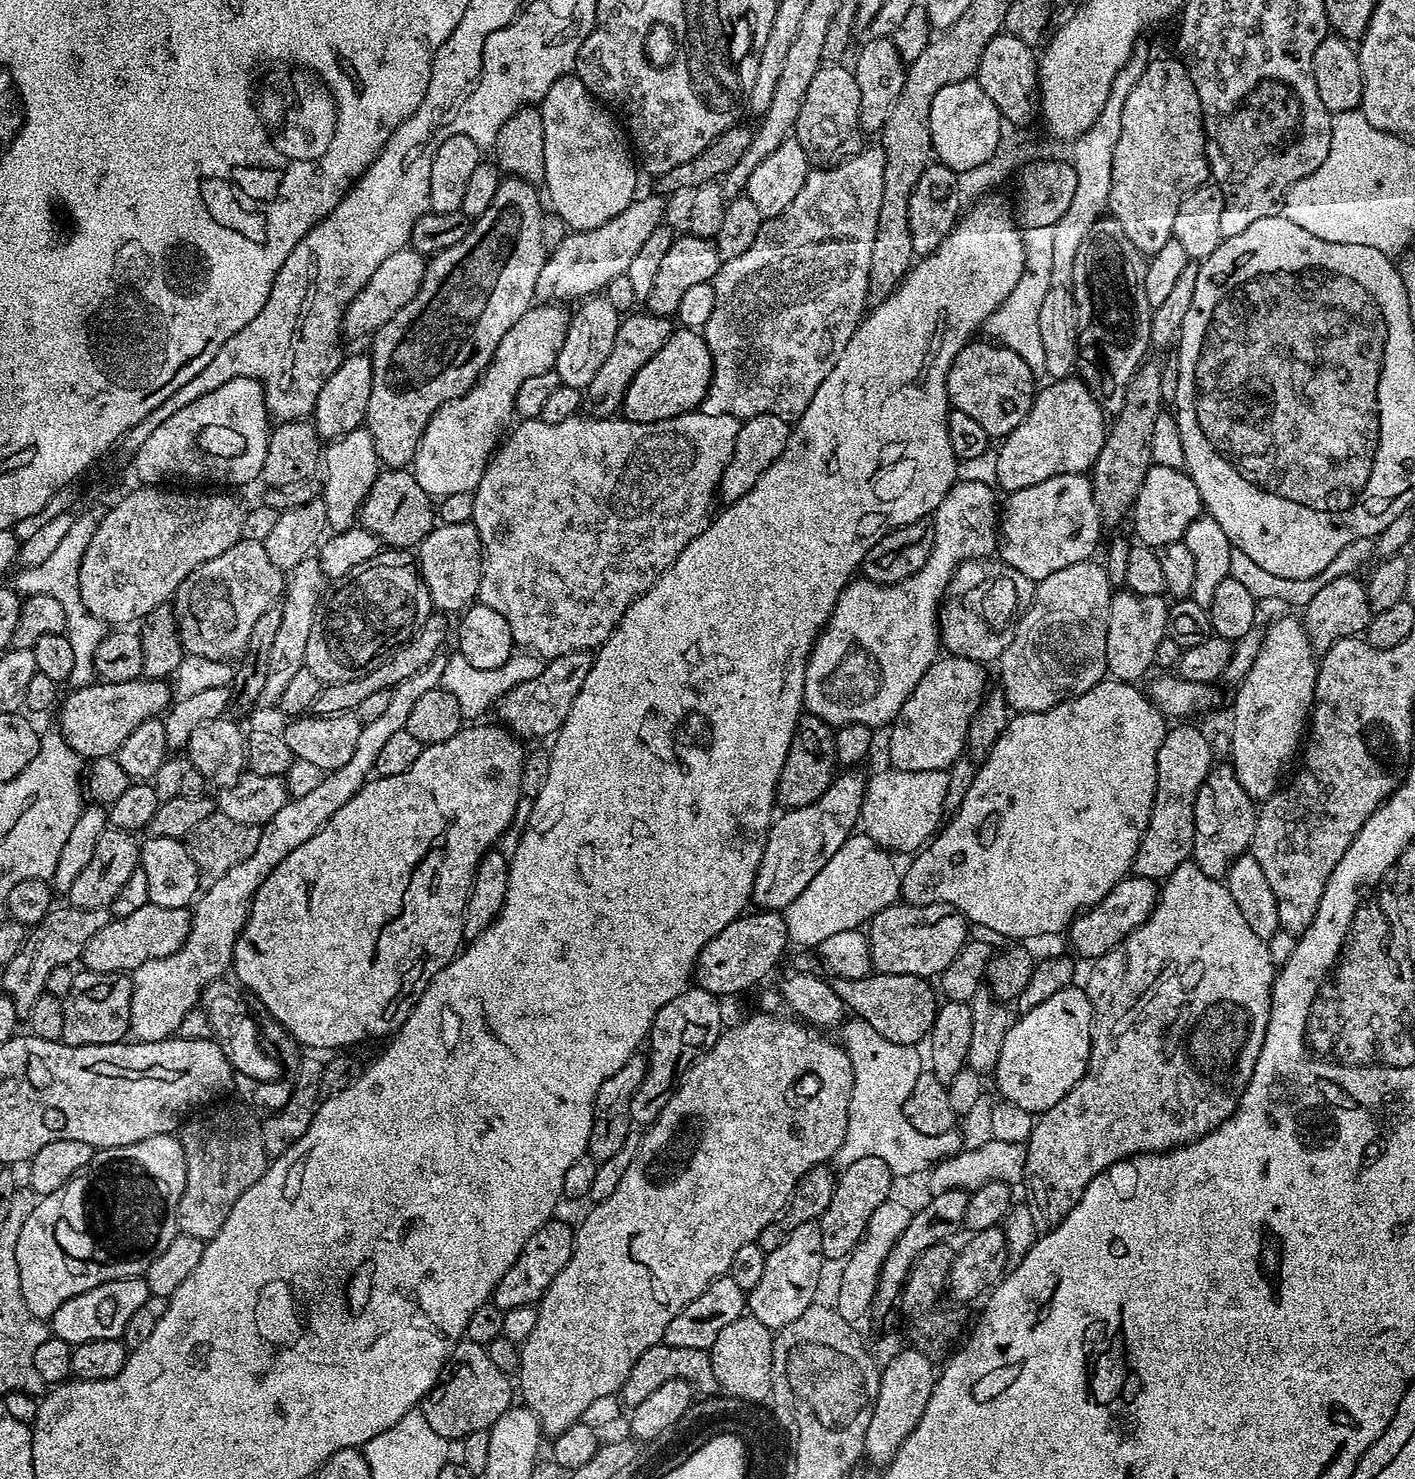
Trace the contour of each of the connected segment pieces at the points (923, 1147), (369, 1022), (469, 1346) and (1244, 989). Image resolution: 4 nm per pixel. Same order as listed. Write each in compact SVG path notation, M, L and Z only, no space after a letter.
M855 1018L845 1019L838 1032L838 1040L850 1058L854 1082L846 1138L834 1157L837 1169L850 1166L850 1162L858 1162L858 1158L882 1158L882 1162L890 1166L893 1176L927 1172L941 1160L961 1152L964 1140L959 1131L918 1134L906 1118L906 1098L910 1098L910 1090L914 1090L914 1082L918 1082L922 1071L920 1056L913 1045L890 1042L890 1038L882 1038L870 1022Z
M484 722L473 723L476 724L473 728L461 727L460 732L454 734L454 738L446 738L446 742L427 745L422 754L418 754L414 766L406 770L406 774L376 776L365 782L358 794L354 794L346 806L341 806L334 818L330 818L326 826L314 834L314 838L302 842L298 850L290 850L290 854L278 862L276 869L256 892L248 920L240 931L240 937L236 939L231 971L236 972L235 979L245 989L248 987L260 999L265 1008L263 1011L281 1024L305 1049L348 1050L351 1044L360 1044L363 1040L391 1037L406 1022L412 1007L418 998L422 998L426 986L430 986L434 974L438 974L438 970L445 968L461 951L465 943L464 911L468 905L472 879L478 862L493 851L494 845L512 825L514 810L522 795L520 783L526 755L525 745L507 728L496 722L480 723Z
M467 1338L461 1339L454 1346L454 1350L448 1355L448 1360L444 1364L444 1369L440 1371L440 1378L436 1381L435 1386L428 1391L428 1395L422 1401L422 1411L426 1422L430 1422L430 1430L438 1434L445 1442L463 1441L465 1436L475 1432L486 1432L506 1414L508 1408L513 1407L512 1392L514 1396L514 1384L510 1376L503 1373L490 1358L485 1345L474 1342Z
M1194 862L1178 866L1174 874L1163 881L1158 892L1156 909L1114 950L1097 956L1088 972L1088 981L1082 984L1085 994L1090 998L1092 1007L1092 1053L1088 1059L1088 1068L1084 1076L1058 1102L1058 1106L1050 1106L1050 1110L1039 1113L1032 1125L1032 1133L1026 1142L1027 1154L1022 1188L1028 1191L1026 1206L1030 1210L1030 1218L1034 1218L1037 1229L1047 1230L1058 1226L1072 1207L1079 1202L1086 1186L1099 1172L1112 1164L1124 1160L1128 1156L1137 1156L1140 1152L1166 1152L1170 1148L1181 1148L1191 1140L1202 1138L1207 1132L1213 1132L1221 1121L1235 1111L1237 1100L1244 1085L1252 1076L1254 1066L1258 1062L1258 1054L1264 1045L1268 1019L1272 1009L1272 983L1278 975L1277 965L1272 965L1272 952L1269 941L1258 938L1249 923L1242 918L1238 905L1231 897L1230 890L1224 882L1215 876L1202 874L1200 867Z

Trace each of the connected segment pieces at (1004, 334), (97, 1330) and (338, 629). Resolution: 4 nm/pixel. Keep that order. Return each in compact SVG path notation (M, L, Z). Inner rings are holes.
M1034 226L1023 229L1024 237L1024 269L1022 278L1018 278L1018 286L1010 290L1010 298L990 314L986 325L991 339L1005 348L1014 350L1026 366L1034 374L1044 372L1046 353L1042 350L1042 334L1038 334L1038 312L1042 310L1042 302L1046 298L1046 290L1050 290L1050 274L1054 266L1054 230L1050 226Z
M139 1276L100 1284L86 1294L70 1298L70 1302L62 1302L62 1306L54 1310L50 1321L51 1335L62 1338L62 1342L73 1346L82 1342L94 1342L98 1338L121 1339L126 1330L127 1320L138 1311L142 1302L146 1302L148 1295L148 1284Z
M381 550L374 558L370 558L370 562L362 562L362 566L354 566L350 574L338 578L321 600L314 626L310 626L304 666L324 686L347 682L350 678L362 678L362 674L370 674L374 666L382 666L382 662L397 648L401 648L433 612L432 599L420 577L413 553L408 550Z

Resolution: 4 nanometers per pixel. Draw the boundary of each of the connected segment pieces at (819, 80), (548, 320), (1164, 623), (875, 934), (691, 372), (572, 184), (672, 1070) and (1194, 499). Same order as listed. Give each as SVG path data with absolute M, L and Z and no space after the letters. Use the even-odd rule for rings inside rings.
M832 62L821 66L806 89L802 110L798 110L798 122L794 139L802 146L809 165L830 168L857 156L862 147L860 130L860 95L855 71L843 68L843 63Z
M540 302L528 308L526 314L506 330L502 342L498 342L498 350L494 350L492 363L475 386L465 396L446 402L430 418L416 448L416 459L410 465L418 486L422 486L428 496L439 498L475 492L492 453L509 427L508 419L513 419L518 386L522 386L526 378L534 378L534 374L555 369L570 319L569 309L564 308L567 307L556 302Z
M1120 590L1112 597L1110 614L1108 615L1108 629L1106 630L1106 666L1107 675L1113 680L1125 682L1139 681L1139 676L1148 672L1148 667L1155 665L1155 650L1168 632L1169 601L1164 596L1143 596L1127 590Z
M895 902L873 916L866 928L868 953L876 972L939 977L970 939L970 924L949 904L914 906Z
M677 327L666 338L662 350L634 374L624 395L623 419L634 422L658 422L699 409L712 381L712 355L703 335L694 328Z
M575 74L558 78L554 86L546 90L544 99L540 101L538 107L542 114L542 134L546 154L544 184L546 189L548 188L549 198L552 199L551 211L558 213L568 223L569 229L581 232L588 232L592 228L602 226L610 222L610 218L622 214L622 210L626 210L626 206L630 206L633 200L637 199L638 168L630 155L625 133L617 117L592 96L590 90L586 90L586 86Z
M689 986L682 994L678 994L678 998L670 998L670 1002L666 1002L666 1006L658 1010L658 1014L652 1019L652 1029L649 1030L646 1041L646 1074L642 1078L642 1086L634 1090L634 1102L630 1102L633 1125L652 1124L658 1114L662 1114L662 1106L670 1102L685 1071L714 1046L725 1023L724 1016L720 1013L720 1004L721 997L710 994L699 986Z
M1153 463L1142 478L1138 498L1132 504L1130 525L1136 531L1135 539L1148 548L1161 548L1167 544L1179 544L1187 527L1202 515L1198 486L1194 486L1187 471Z

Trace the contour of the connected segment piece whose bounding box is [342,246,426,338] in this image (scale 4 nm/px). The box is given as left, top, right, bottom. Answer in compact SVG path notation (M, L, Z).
M411 246L399 248L394 254L390 254L390 258L386 258L386 262L382 262L382 266L378 266L378 270L370 274L370 282L362 286L360 293L352 299L350 306L345 310L343 335L368 338L382 326L386 326L386 322L390 322L390 318L394 318L394 314L398 314L398 310L402 310L402 306L406 306L406 302L414 298L414 294L418 294L425 267L425 257L414 251Z

